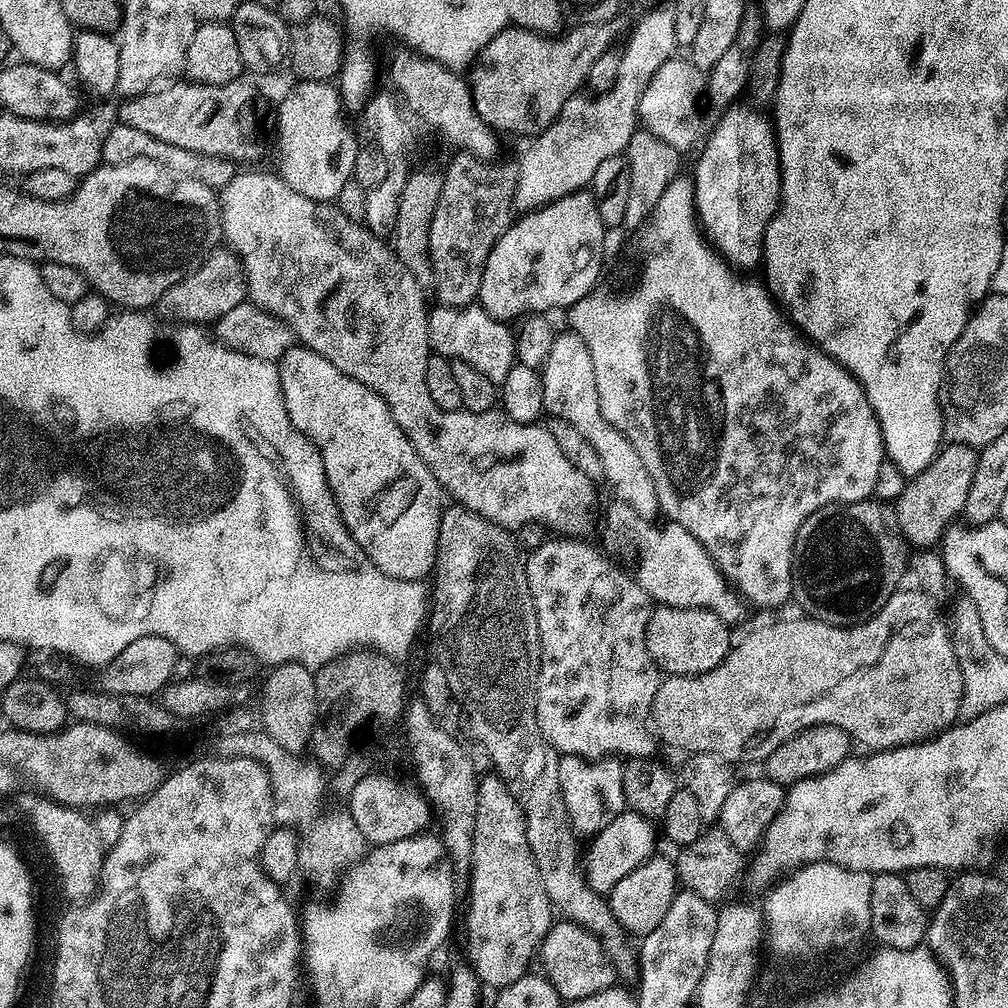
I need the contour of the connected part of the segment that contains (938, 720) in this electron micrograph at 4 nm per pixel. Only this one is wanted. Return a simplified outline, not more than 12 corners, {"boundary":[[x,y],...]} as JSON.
{"boundary":[[933,597],[780,620],[661,679],[661,745],[729,765],[829,724],[868,750],[960,716]]}

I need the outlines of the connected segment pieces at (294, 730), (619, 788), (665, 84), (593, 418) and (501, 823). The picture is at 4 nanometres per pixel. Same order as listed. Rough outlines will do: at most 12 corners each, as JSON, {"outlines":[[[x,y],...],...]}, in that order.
{"outlines":[[[277,664],[260,692],[262,728],[303,753],[318,723],[316,677]],[[559,757],[573,832],[593,838],[626,810],[624,764]],[[675,56],[639,100],[641,125],[687,153],[701,143],[707,75]],[[577,332],[556,335],[540,377],[545,413],[594,446],[603,483],[634,514],[660,512],[638,450],[598,406]],[[503,780],[479,781],[466,960],[529,971],[554,909]]]}

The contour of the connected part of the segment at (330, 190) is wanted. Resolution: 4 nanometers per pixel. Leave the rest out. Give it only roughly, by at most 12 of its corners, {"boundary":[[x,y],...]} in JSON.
{"boundary":[[301,80],[276,112],[278,175],[335,201],[356,136],[326,80]]}

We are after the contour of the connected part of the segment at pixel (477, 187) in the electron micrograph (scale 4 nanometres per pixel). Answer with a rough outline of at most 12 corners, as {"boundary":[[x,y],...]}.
{"boundary":[[461,151],[430,222],[436,296],[477,303],[516,168]]}

